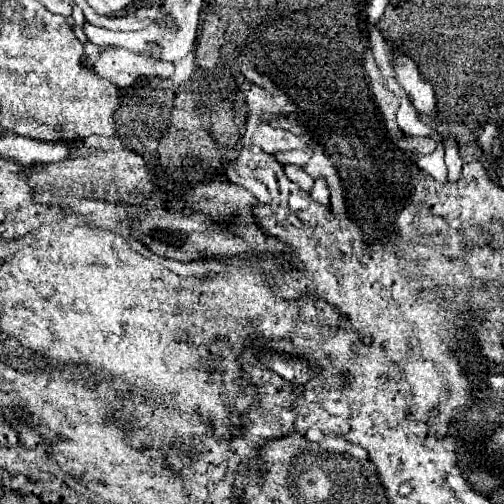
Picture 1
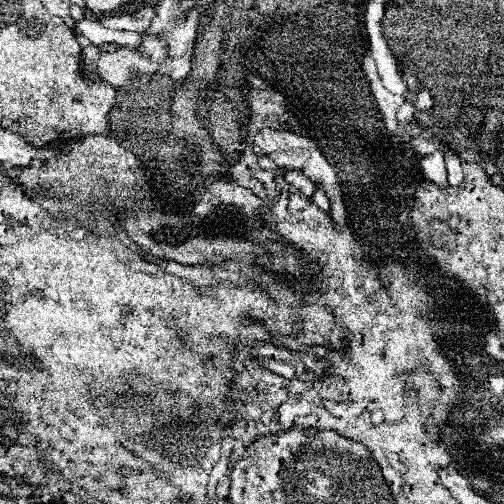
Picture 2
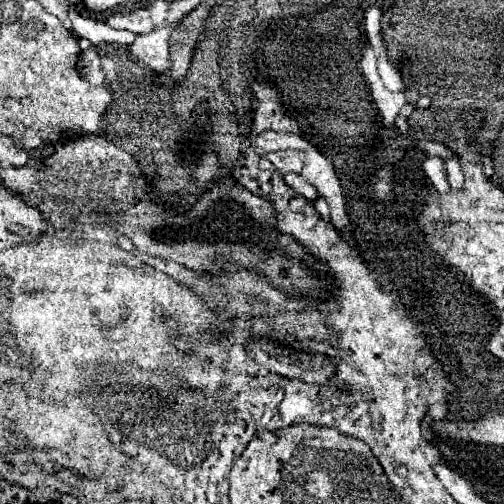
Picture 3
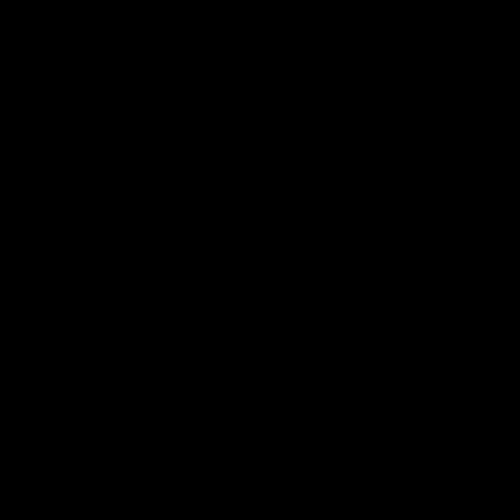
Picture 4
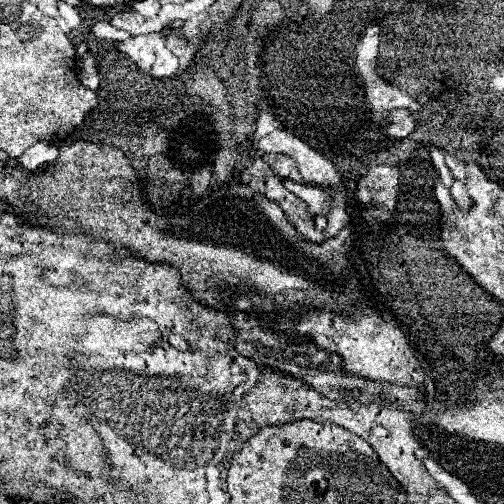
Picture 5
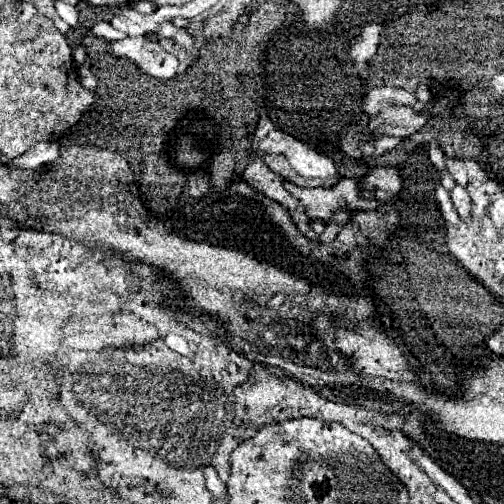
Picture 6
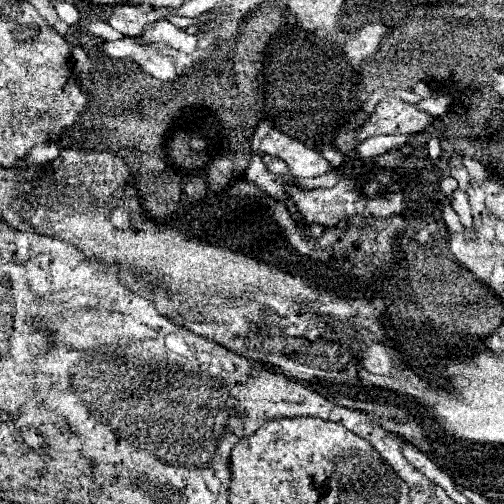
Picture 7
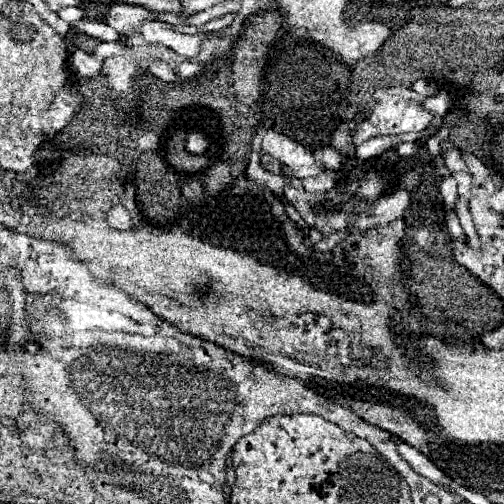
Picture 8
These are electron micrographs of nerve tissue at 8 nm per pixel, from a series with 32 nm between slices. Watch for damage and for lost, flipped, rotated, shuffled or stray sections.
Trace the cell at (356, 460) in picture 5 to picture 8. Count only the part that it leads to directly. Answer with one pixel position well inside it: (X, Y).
(305, 490)

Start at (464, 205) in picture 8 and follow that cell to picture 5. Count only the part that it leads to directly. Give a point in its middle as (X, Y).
(460, 195)

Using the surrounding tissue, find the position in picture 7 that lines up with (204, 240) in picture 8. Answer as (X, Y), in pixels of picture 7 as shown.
(204, 240)

